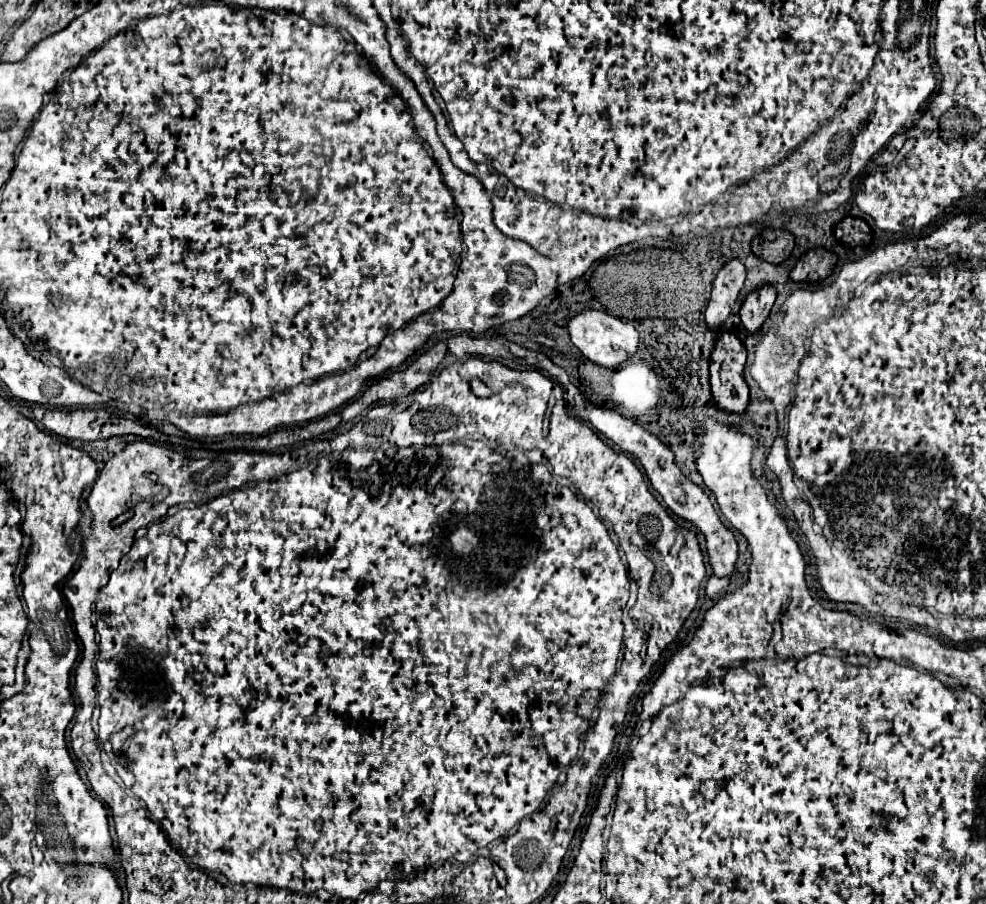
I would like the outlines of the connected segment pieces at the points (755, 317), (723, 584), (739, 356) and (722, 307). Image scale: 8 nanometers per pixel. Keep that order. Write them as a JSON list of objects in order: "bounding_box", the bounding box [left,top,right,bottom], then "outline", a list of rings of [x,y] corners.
[{"bounding_box":[740,285,776,333],"outline":[[[762,285],[744,299],[740,309],[740,319],[748,333],[756,333],[762,327],[774,305],[774,299],[776,299],[776,289],[772,285]]]},{"bounding_box":[706,575,728,597],"outline":[[[712,575],[708,579],[708,583],[706,583],[706,595],[712,597],[716,593],[722,593],[726,587],[728,587],[728,577],[716,577],[716,575]]]},{"bounding_box":[710,331,748,413],"outline":[[[718,331],[710,355],[710,385],[716,405],[730,413],[744,413],[748,407],[748,385],[742,377],[746,347],[734,331]]]},{"bounding_box":[704,259,746,331],"outline":[[[740,259],[724,263],[724,267],[716,273],[712,281],[712,297],[704,313],[710,331],[716,331],[732,313],[732,307],[744,285],[744,279],[746,279],[746,269]]]}]

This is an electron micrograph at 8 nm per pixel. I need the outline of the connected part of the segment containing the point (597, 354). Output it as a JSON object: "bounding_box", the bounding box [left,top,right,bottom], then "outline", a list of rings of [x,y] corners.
{"bounding_box":[568,309,638,369],"outline":[[[588,309],[588,311],[578,313],[576,317],[568,321],[568,333],[570,333],[572,343],[578,347],[578,351],[586,359],[590,359],[596,365],[610,367],[610,369],[618,367],[622,361],[632,357],[638,349],[638,331],[630,323],[624,323],[622,319],[612,317],[606,311]]]}

